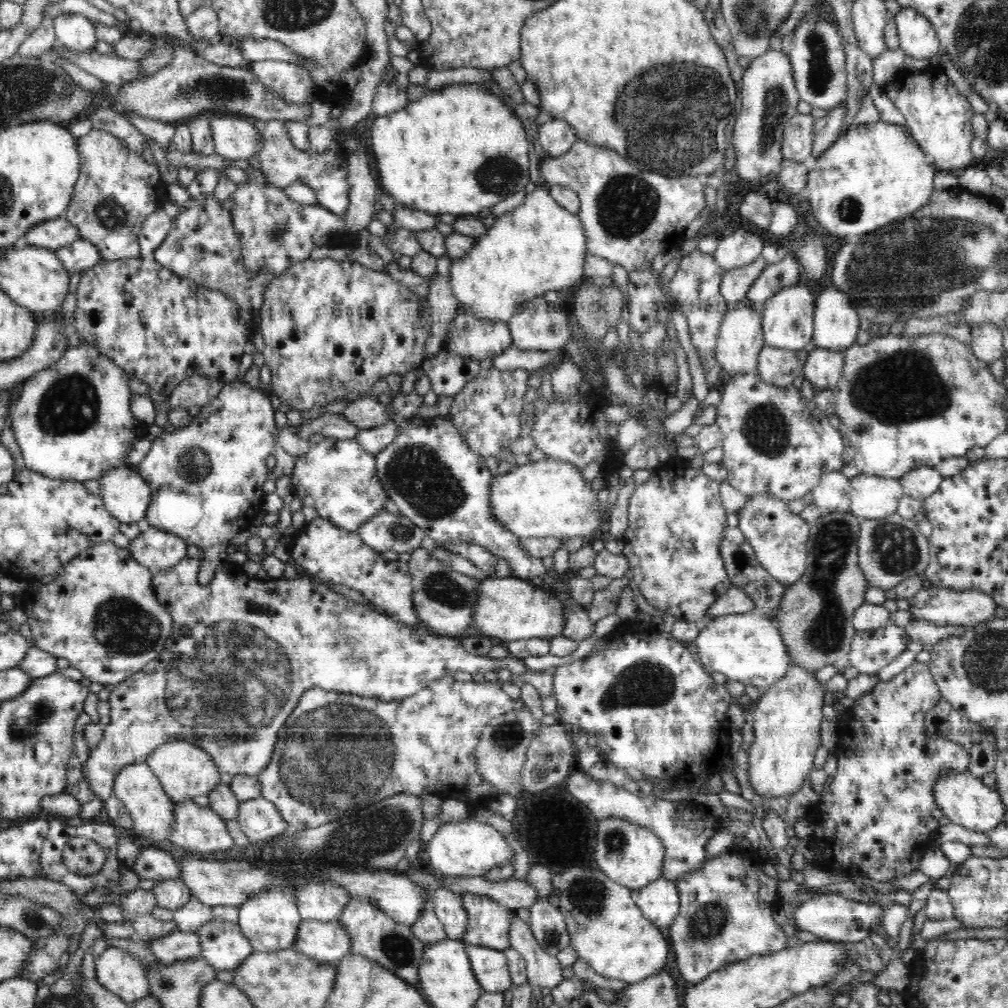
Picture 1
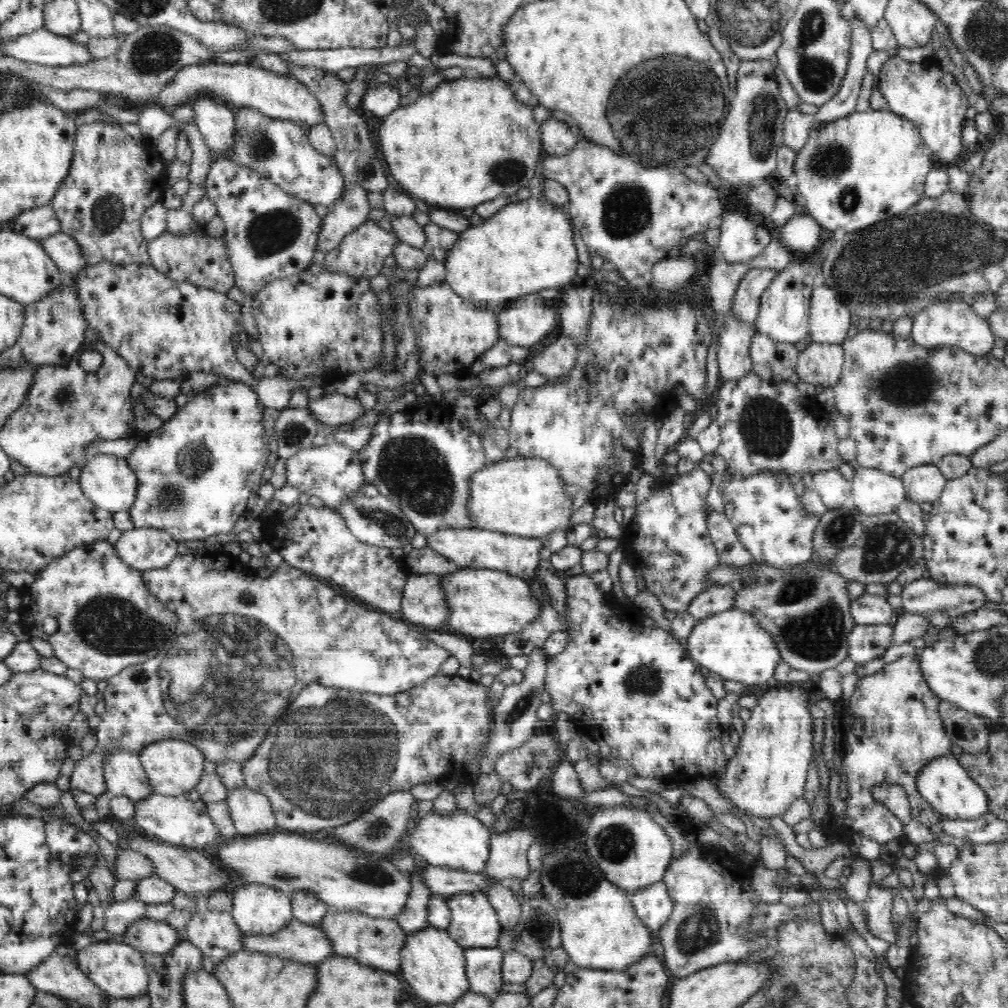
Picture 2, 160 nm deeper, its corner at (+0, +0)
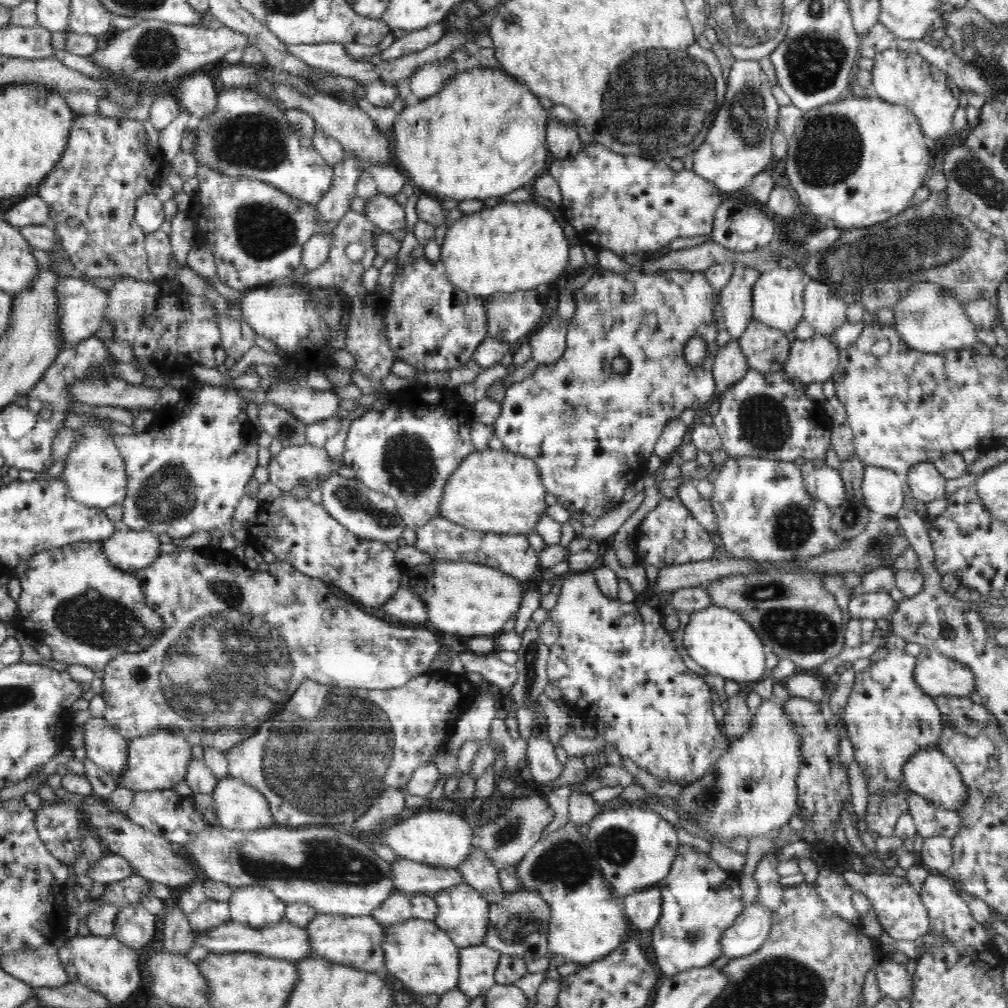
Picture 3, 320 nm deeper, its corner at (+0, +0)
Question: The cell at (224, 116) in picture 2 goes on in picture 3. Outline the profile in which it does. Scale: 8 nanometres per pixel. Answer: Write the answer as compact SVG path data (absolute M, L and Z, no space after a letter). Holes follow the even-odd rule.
M198 71L188 74L180 82L181 102L192 113L193 118L198 120L211 113L217 105L218 92L210 77Z

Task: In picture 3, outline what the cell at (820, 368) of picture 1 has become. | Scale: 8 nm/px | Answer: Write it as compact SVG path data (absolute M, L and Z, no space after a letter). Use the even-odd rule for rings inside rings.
M827 336L795 339L783 371L791 380L809 385L830 380L839 365L839 348Z

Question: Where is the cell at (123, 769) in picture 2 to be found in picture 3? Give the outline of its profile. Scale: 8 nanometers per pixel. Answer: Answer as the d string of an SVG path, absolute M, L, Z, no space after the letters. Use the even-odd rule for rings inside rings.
M104 717L88 719L82 730L88 758L116 780L128 766L128 741Z

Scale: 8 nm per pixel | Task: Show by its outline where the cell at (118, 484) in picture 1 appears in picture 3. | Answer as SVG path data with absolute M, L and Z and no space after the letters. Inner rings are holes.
M102 422L81 426L75 434L77 441L66 456L64 470L59 475L68 487L68 495L85 506L100 509L121 505L128 492L128 478L113 434L108 428L104 429Z

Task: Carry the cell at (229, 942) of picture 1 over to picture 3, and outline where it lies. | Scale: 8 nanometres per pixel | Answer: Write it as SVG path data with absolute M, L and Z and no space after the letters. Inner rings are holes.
M206 899L196 910L188 915L191 929L194 929L198 936L208 934L210 930L218 928L220 924L231 920L229 901Z

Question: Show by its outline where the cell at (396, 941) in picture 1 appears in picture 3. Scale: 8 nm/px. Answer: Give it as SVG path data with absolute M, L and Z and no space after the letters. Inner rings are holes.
M316 913L305 926L311 942L311 958L344 964L365 972L384 972L386 959L383 953L385 927L371 914L350 917L341 914Z

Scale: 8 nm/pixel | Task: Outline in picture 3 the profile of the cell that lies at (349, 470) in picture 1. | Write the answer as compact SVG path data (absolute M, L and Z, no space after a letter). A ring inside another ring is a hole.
M304 443L282 447L277 455L271 455L267 471L270 483L288 493L297 488L302 480L324 482L330 473L337 473L341 465L345 465L343 459L332 461L324 447Z

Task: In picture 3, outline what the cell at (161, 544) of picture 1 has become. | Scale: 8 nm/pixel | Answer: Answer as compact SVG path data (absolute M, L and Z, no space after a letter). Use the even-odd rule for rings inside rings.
M148 530L116 531L103 541L102 551L112 566L136 572L151 566L160 556L157 534Z

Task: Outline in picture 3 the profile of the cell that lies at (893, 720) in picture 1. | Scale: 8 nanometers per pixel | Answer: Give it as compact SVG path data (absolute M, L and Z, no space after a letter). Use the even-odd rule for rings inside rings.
M893 649L880 661L855 674L855 683L844 706L847 738L852 743L855 760L867 782L868 805L864 822L874 835L892 836L895 824L902 812L907 812L907 792L910 791L903 779L903 769L915 752L938 749L943 731L943 717L934 698L926 694L916 683L913 673L917 657L903 649Z

